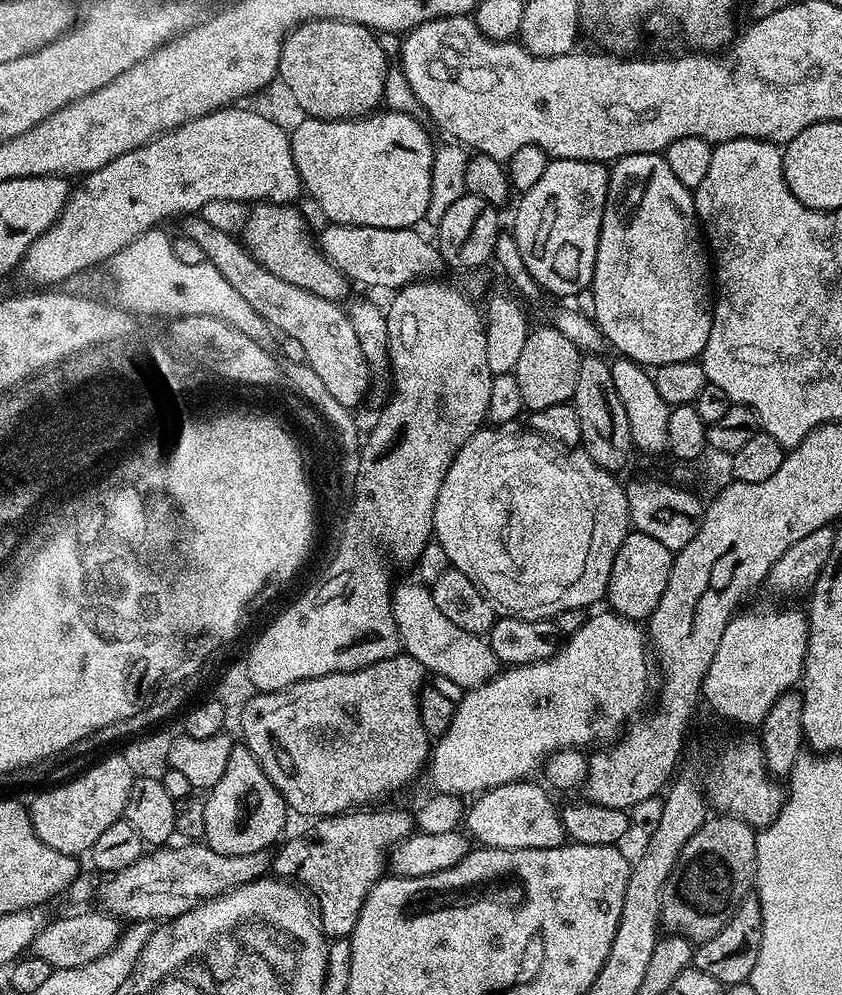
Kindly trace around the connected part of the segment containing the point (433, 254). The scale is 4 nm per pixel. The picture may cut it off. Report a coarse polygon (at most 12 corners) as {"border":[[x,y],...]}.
{"border":[[327,225],[318,247],[351,281],[399,290],[438,252],[416,228]]}

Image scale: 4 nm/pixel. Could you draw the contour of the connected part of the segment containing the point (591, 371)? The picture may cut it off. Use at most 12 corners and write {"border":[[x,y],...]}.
{"border":[[588,354],[571,403],[580,444],[607,472],[634,452],[611,363]]}

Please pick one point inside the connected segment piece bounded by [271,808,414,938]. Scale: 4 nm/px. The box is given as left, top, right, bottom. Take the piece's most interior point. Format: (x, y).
(340, 859)

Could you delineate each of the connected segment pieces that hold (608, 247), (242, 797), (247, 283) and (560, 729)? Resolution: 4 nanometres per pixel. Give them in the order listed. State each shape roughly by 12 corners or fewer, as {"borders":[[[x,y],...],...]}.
{"borders":[[[659,152],[611,165],[590,285],[621,357],[696,360],[714,276]],[[247,746],[204,796],[203,843],[252,854],[290,809]],[[200,214],[182,220],[347,408],[370,373],[347,311],[285,282]],[[589,615],[542,662],[467,689],[436,794],[531,777],[637,715],[646,632]]]}

